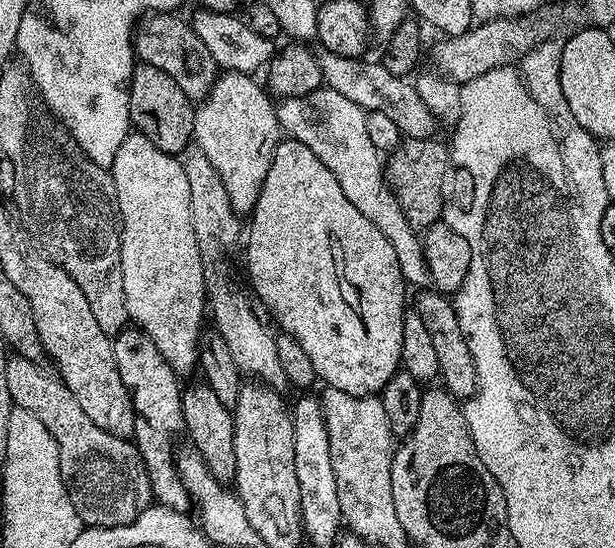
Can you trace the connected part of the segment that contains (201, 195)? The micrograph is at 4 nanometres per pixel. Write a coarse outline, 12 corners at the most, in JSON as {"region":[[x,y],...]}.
{"region":[[190,150],[190,217],[214,312],[243,377],[287,387],[275,333],[226,258],[244,220],[216,166]]}

